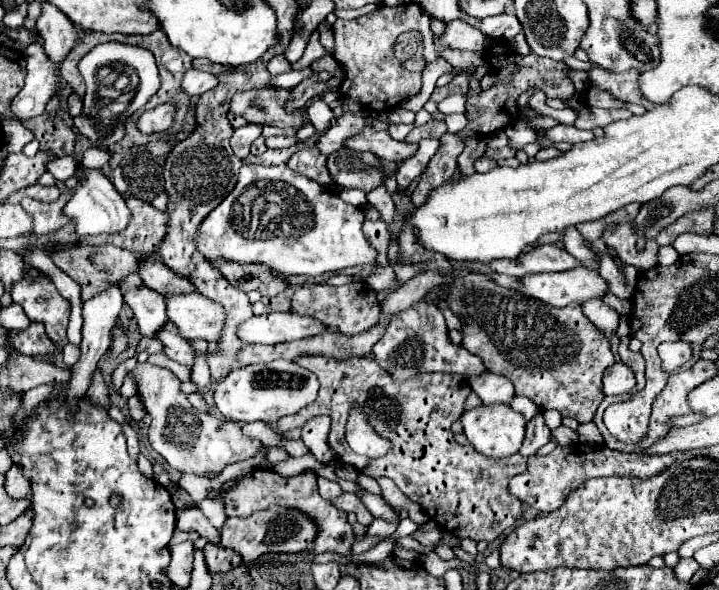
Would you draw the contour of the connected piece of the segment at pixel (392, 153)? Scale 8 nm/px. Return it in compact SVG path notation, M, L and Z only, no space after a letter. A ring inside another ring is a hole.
M371 121L365 123L361 133L345 139L345 147L353 149L353 151L369 151L375 157L385 159L385 161L393 161L393 163L409 159L417 151L417 145L409 145L405 141L395 141L389 137L387 131L373 129Z

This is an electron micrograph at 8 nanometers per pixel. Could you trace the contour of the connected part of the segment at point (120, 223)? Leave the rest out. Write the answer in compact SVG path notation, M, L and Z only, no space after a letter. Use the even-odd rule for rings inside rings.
M83 169L77 187L71 191L71 199L63 207L63 215L71 219L73 233L79 237L89 235L113 235L123 231L131 221L131 211L125 203L125 197L113 187L111 179L103 173L103 169Z

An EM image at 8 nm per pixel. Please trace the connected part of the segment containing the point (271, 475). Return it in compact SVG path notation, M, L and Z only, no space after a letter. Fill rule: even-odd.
M255 469L253 473L245 475L239 479L235 487L231 487L225 493L225 511L227 517L249 517L255 511L269 509L273 505L289 507L289 509L299 509L307 513L309 517L315 519L317 525L317 537L313 541L313 551L315 553L325 553L325 551L335 551L339 555L351 555L351 543L355 541L353 529L347 523L347 513L331 507L317 491L317 477L313 471L305 471L295 477L281 477L275 471L269 469Z

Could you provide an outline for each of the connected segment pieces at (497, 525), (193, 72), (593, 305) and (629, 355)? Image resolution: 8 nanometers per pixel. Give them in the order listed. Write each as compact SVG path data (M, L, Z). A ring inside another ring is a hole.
M299 355L295 357L295 363L313 371L321 389L311 405L277 421L277 433L301 429L309 419L329 415L331 429L327 445L343 465L359 465L359 471L373 479L393 479L399 491L419 503L421 509L443 527L443 531L455 533L461 539L469 537L477 543L491 543L523 519L523 503L509 495L507 485L515 475L527 469L527 459L519 453L505 459L489 459L477 453L471 445L459 445L453 439L451 425L461 417L463 403L471 393L465 377L449 373L419 373L409 381L397 383L391 373L367 357L335 359L325 355ZM353 403L361 403L375 433L393 443L389 455L371 459L349 449L345 441L345 425Z
M189 69L189 71L183 75L181 89L183 89L189 97L199 97L199 95L203 95L205 91L213 89L213 85L217 85L217 77L215 77L215 75L209 75L209 73L203 73L203 71L197 71L197 69Z
M593 299L593 301L585 301L583 305L583 313L605 331L607 337L611 337L613 331L617 331L617 323L619 323L619 313L615 309L611 309L609 305L605 305L601 299Z
M621 337L619 341L619 357L621 361L633 369L635 377L637 377L637 385L635 385L635 391L641 391L643 385L645 385L645 359L643 355L637 351L631 351L629 349L629 337Z

